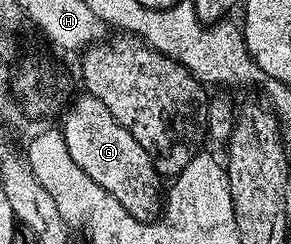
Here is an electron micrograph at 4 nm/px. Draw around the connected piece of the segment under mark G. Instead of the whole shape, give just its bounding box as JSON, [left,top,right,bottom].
[59,94,163,220]

